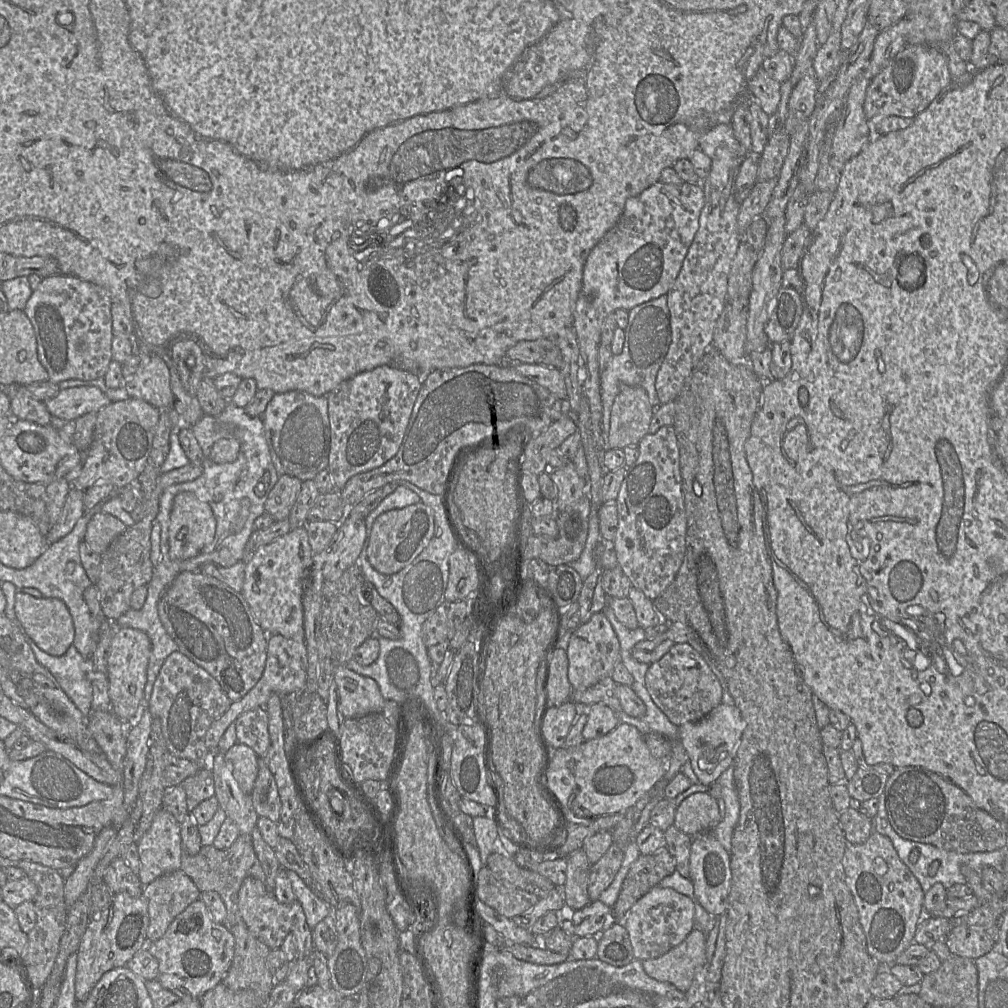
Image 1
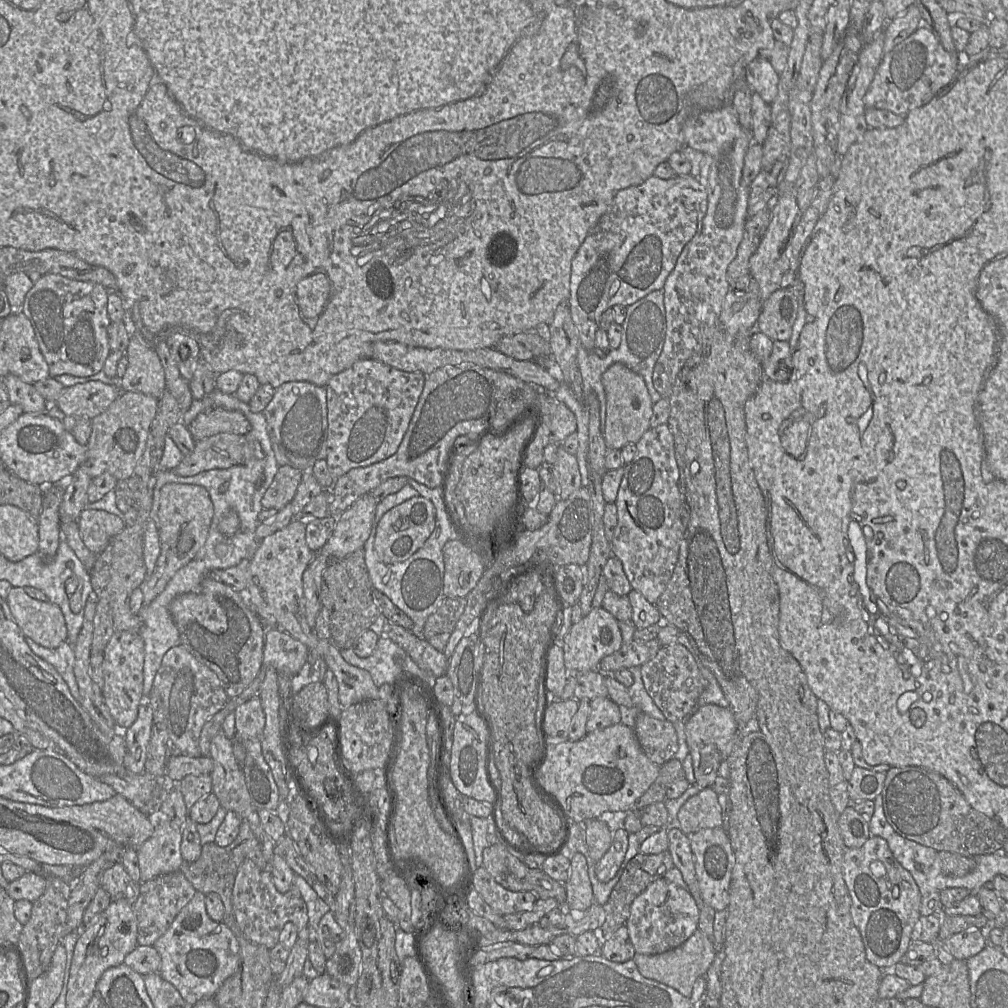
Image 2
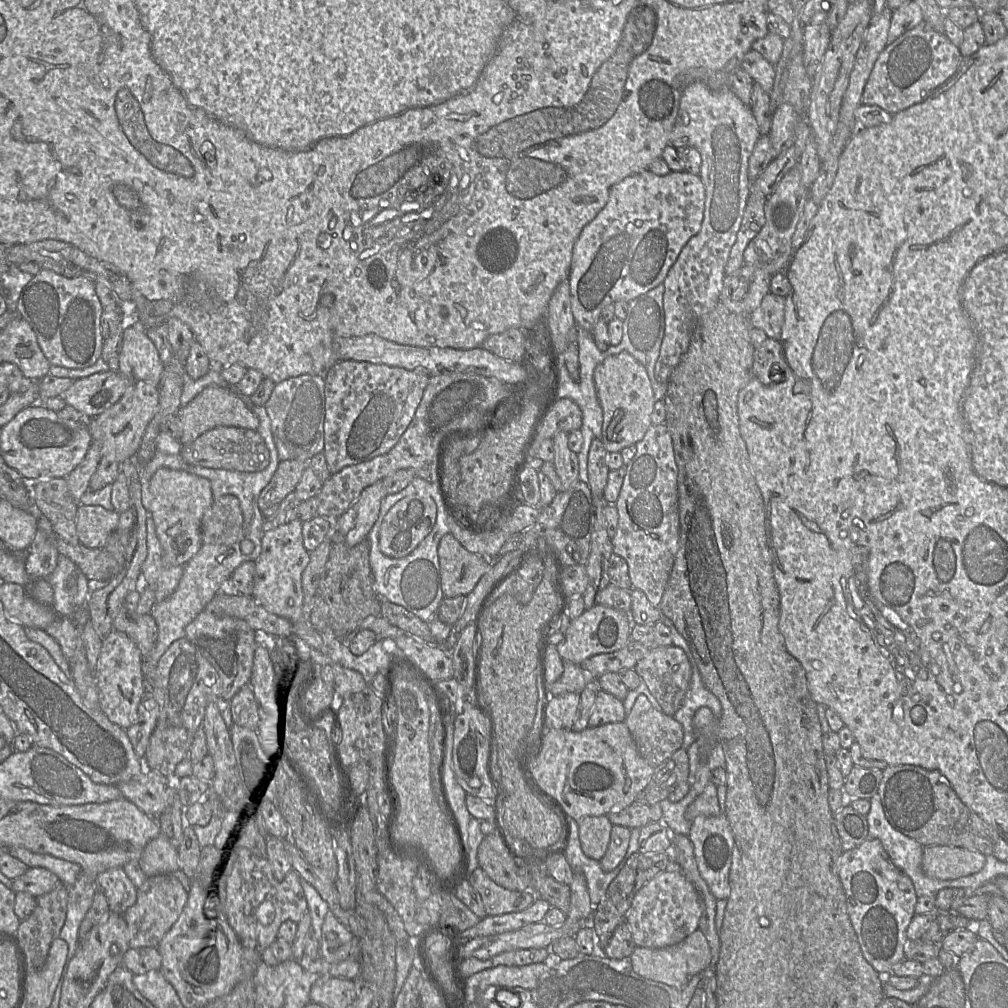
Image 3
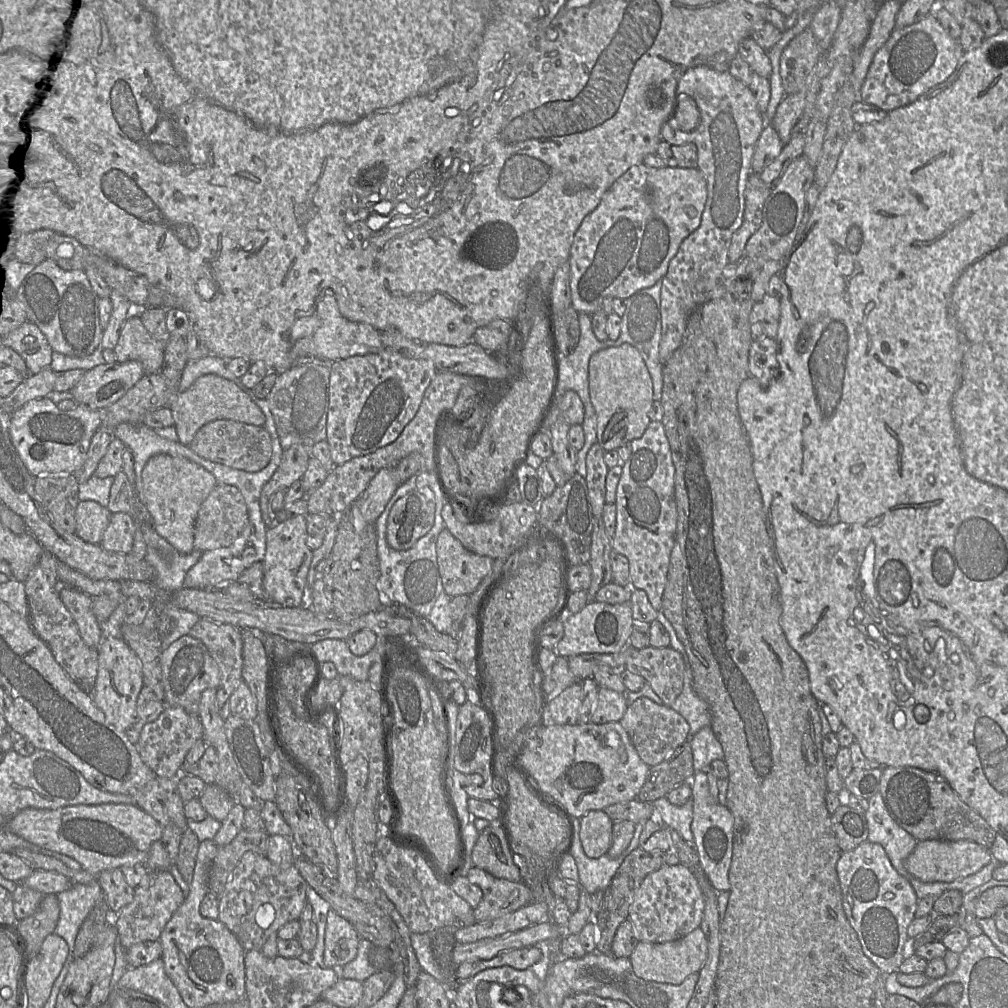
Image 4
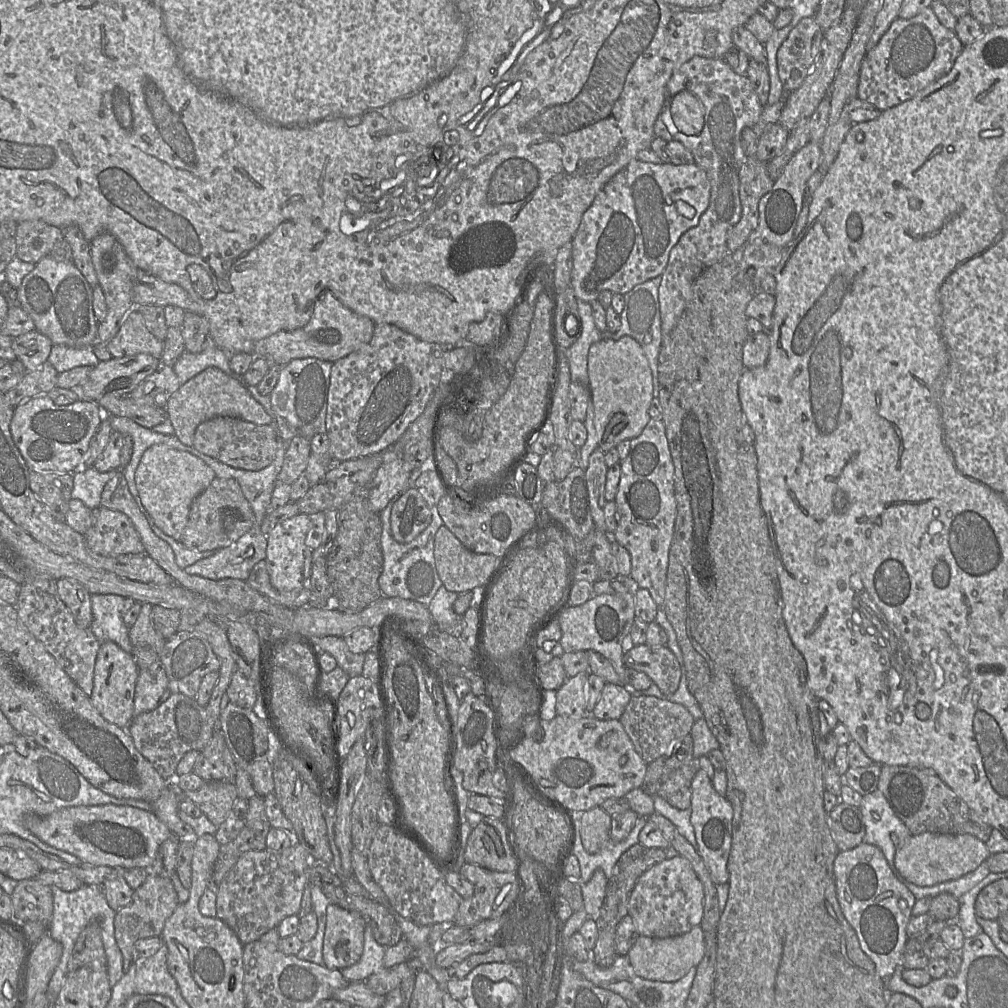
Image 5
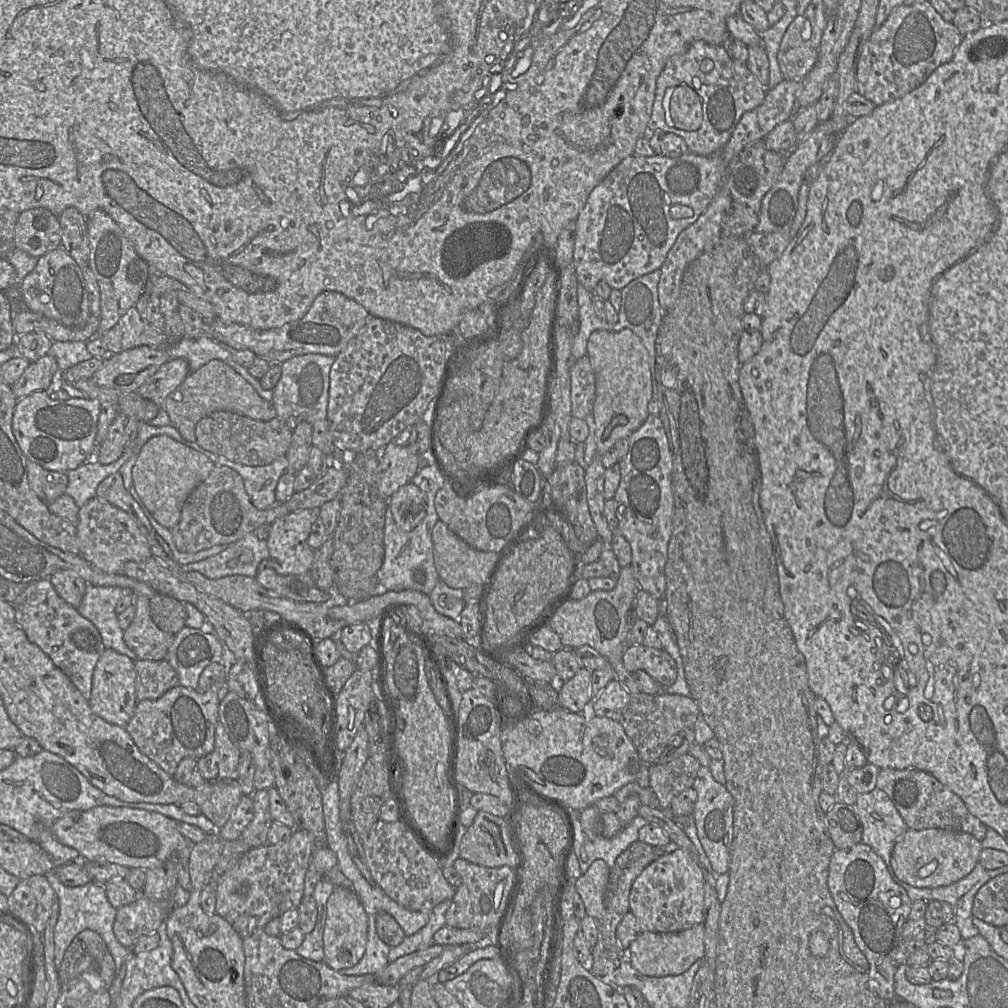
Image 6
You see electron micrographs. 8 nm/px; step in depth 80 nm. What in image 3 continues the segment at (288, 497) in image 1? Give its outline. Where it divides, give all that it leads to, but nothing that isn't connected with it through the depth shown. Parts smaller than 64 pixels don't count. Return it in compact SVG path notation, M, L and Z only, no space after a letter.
M297 459L279 462L270 482L259 495L258 507L261 513L270 505L281 503L289 493L295 491L307 466L308 462Z

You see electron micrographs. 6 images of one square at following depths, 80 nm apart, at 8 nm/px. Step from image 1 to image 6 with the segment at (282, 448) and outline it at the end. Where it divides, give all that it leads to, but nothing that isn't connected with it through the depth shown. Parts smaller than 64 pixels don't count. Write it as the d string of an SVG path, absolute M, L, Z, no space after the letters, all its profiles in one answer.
M311 353L281 363L281 376L272 389L272 404L277 413L276 417L283 420L291 430L294 431L302 421L313 425L319 420L327 419L330 370L334 360L333 356Z

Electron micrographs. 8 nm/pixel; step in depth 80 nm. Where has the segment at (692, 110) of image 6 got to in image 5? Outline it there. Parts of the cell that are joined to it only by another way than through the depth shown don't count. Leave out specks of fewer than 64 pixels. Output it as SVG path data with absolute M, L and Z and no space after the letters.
M683 90L673 96L671 116L678 131L698 135L704 126L704 108L695 94Z

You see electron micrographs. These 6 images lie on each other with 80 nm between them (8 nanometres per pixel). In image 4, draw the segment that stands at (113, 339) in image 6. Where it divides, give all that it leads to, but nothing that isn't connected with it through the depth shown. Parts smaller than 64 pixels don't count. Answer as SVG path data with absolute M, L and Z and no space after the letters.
M139 316L126 319L113 352L118 363L140 362L145 375L159 372L163 365L164 346L149 334Z

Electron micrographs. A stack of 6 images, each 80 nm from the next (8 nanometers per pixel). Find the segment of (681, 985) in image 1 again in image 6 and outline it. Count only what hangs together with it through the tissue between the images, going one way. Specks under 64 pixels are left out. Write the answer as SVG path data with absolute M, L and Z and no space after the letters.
M701 923L680 932L642 932L626 951L631 965L641 974L650 977L684 973L694 962L704 959L704 954L704 928Z

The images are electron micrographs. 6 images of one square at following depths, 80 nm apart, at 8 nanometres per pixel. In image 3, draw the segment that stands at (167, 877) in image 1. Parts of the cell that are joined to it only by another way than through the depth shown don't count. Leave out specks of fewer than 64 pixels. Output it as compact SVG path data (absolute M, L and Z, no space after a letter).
M162 873L147 877L137 888L137 900L122 914L128 930L130 948L157 947L167 933L188 899L188 892L173 873Z

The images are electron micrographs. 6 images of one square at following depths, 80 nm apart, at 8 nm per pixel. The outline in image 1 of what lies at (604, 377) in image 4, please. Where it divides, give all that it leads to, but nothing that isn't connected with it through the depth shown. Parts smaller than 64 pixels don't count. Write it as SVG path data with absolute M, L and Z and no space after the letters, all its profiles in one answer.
M622 386L611 407L607 449L624 449L626 446L638 446L640 440L649 433L654 409L642 387Z

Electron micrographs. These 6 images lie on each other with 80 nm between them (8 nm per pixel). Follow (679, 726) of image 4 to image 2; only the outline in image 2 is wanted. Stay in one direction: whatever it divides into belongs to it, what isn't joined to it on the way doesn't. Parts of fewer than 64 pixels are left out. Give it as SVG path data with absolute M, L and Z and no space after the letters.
M639 712L635 718L634 732L646 756L657 765L674 758L679 748L674 724L667 719L658 720Z

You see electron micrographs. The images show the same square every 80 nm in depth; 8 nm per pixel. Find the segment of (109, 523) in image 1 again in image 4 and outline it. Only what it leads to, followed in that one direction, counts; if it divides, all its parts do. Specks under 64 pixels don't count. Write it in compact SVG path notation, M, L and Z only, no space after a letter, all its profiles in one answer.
M80 501L75 511L75 534L85 542L100 544L111 512L94 501Z

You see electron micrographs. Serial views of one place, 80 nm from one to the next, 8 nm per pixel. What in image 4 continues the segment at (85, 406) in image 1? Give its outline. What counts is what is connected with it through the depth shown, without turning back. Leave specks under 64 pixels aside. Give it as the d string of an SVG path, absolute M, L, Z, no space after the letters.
M135 360L104 363L85 372L70 393L78 404L104 411L144 375L142 364Z

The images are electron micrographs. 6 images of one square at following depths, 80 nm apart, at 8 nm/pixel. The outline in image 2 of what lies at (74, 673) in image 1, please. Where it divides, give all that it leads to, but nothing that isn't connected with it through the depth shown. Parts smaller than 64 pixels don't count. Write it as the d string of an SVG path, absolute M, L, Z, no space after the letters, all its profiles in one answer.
M25 636L25 641L35 655L50 663L57 670L68 685L72 696L80 703L79 688L74 674L73 646L66 641L57 648L49 649L35 643L27 636Z

